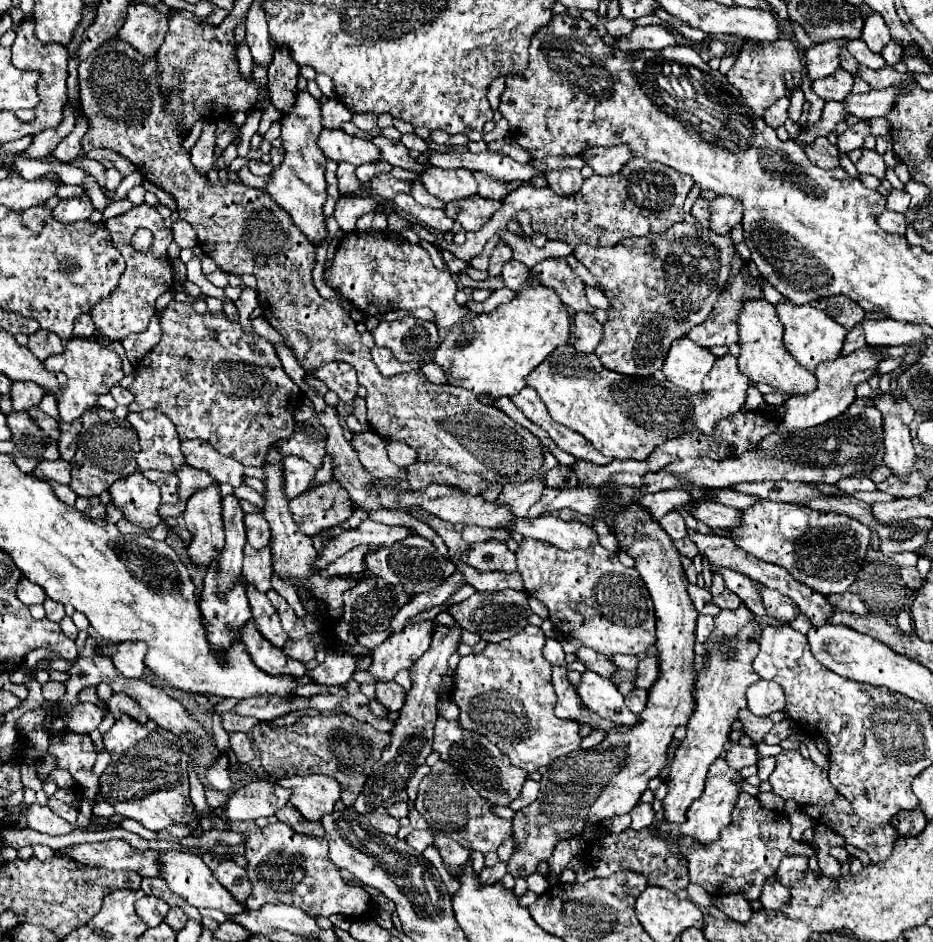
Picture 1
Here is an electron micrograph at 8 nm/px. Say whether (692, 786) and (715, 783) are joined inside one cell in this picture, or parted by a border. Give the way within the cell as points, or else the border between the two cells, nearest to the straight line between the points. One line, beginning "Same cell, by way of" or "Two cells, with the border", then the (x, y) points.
Two cells, with the border (663, 820), (666, 820), (669, 824), (682, 824), (687, 821), (686, 813), (690, 805), (704, 792), (710, 765), (718, 757), (722, 757)

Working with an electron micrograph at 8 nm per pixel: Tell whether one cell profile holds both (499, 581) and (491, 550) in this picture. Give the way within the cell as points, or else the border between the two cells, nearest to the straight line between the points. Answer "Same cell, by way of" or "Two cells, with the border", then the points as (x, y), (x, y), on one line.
Two cells, with the border (456, 563), (469, 565), (471, 568), (473, 568), (473, 570), (479, 571), (480, 573), (517, 572)

